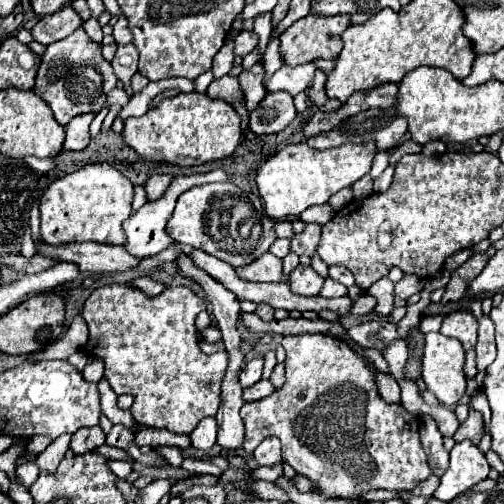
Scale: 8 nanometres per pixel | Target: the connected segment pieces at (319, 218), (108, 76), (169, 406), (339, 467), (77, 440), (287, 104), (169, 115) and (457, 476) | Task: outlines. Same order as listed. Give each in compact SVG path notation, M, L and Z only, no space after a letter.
M323 203L323 205L313 205L313 207L305 209L305 211L299 215L299 219L305 221L305 223L319 223L319 225L325 225L333 215L335 215L333 207L327 205L327 203Z
M83 27L73 31L69 37L55 41L47 47L33 91L43 97L55 113L61 125L67 125L75 115L99 113L105 103L105 93L109 93L117 83L111 63L101 55L101 45L91 41Z
M105 285L101 289L95 289L91 293L91 297L87 299L85 307L83 307L83 319L87 321L87 327L89 327L89 341L85 343L83 351L87 355L93 355L93 357L99 357L103 359L105 363L105 379L109 381L111 389L117 393L117 395L131 395L135 401L131 405L131 415L137 423L145 425L145 427L153 427L153 429L167 429L167 431L173 431L173 433L191 433L197 423L203 419L203 417L215 417L217 409L219 409L219 401L221 401L221 379L223 379L223 373L225 373L225 367L227 367L227 353L225 351L219 351L219 353L213 353L213 355L205 355L199 351L199 341L195 339L195 333L197 333L197 327L195 327L195 317L205 309L205 301L201 297L197 297L189 287L167 287L161 295L157 297L147 297L141 289L129 289L127 285Z
M301 333L283 337L281 345L287 351L285 387L275 389L265 399L245 403L241 407L241 419L247 429L243 449L247 453L253 453L265 437L279 437L283 461L289 463L299 475L305 475L311 483L315 483L317 493L329 499L355 499L371 489L411 491L417 483L431 475L419 441L419 417L407 413L401 403L389 405L379 397L373 373L343 339L321 333Z
M83 427L73 435L71 451L75 455L83 455L87 451L93 451L93 449L101 447L103 443L105 443L105 433L101 431L101 427Z
M285 91L281 93L269 93L265 99L251 111L251 121L249 129L255 135L269 135L285 129L293 119L297 111L293 107L293 97L287 95Z
M179 93L163 99L143 117L125 119L123 139L145 159L193 167L233 155L241 141L239 123L241 117L227 101L211 99L203 93Z
M467 441L457 443L451 449L449 467L441 475L441 483L435 489L433 497L449 503L459 493L463 493L463 491L471 489L473 485L477 485L479 481L487 479L487 473L489 473L489 465L487 465L485 455L479 451L479 447L473 443L467 443Z

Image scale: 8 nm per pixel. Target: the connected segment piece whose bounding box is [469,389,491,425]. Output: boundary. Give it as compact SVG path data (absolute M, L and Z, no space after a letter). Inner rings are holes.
M479 389L477 393L473 393L473 395L471 395L469 407L471 407L471 409L475 409L475 411L479 411L479 413L483 415L483 419L485 419L485 425L489 425L489 421L491 421L491 411L489 411L487 397L483 395L483 391L481 391L481 389Z

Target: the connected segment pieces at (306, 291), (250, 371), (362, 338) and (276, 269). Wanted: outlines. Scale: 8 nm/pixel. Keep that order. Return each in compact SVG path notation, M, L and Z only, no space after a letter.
M297 265L291 271L291 291L297 295L319 295L323 287L323 277L313 271L311 265Z
M251 359L241 373L241 387L247 389L257 381L261 381L261 371L263 371L263 359Z
M367 321L367 323L361 323L361 325L355 325L351 327L349 331L349 337L365 347L365 349L377 349L379 353L383 353L391 343L403 339L399 333L397 333L397 327L389 321Z
M265 253L261 259L251 265L237 269L239 277L247 281L271 281L271 283L289 283L289 277L283 273L283 261L271 253Z

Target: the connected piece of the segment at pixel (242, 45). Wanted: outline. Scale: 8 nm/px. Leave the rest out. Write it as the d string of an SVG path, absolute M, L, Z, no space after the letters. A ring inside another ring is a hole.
M241 31L237 37L235 37L235 55L239 57L245 57L249 51L253 51L257 47L257 33L253 31Z

